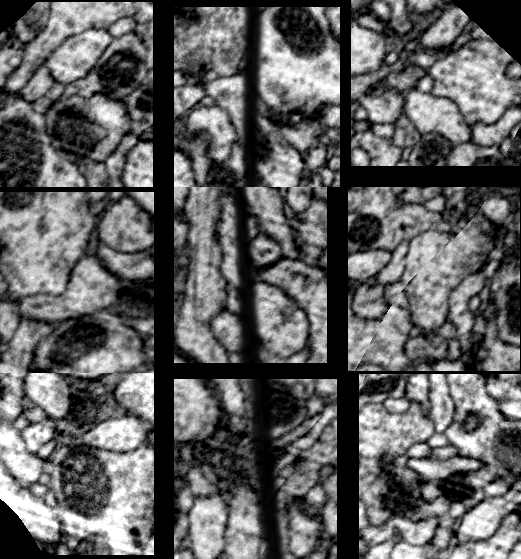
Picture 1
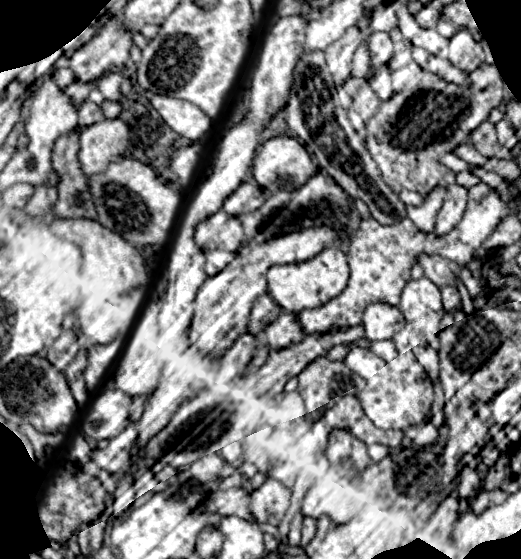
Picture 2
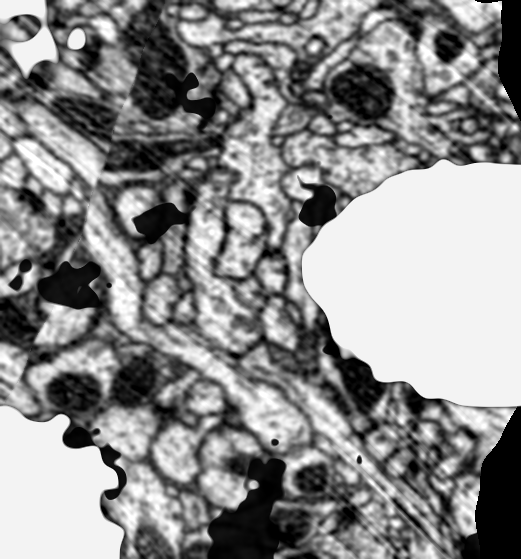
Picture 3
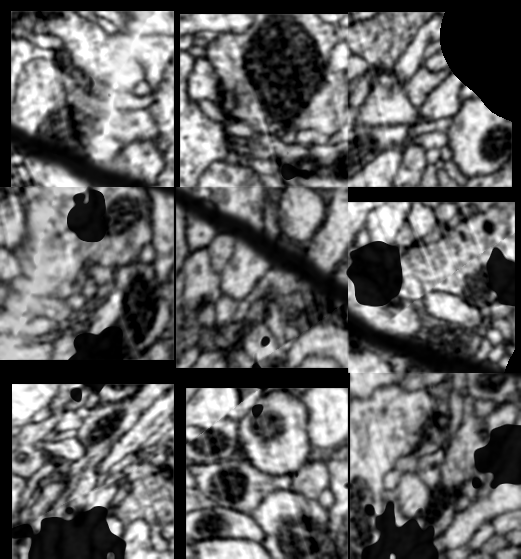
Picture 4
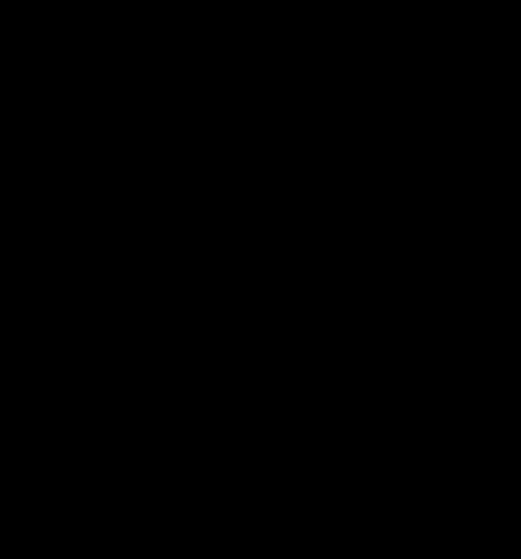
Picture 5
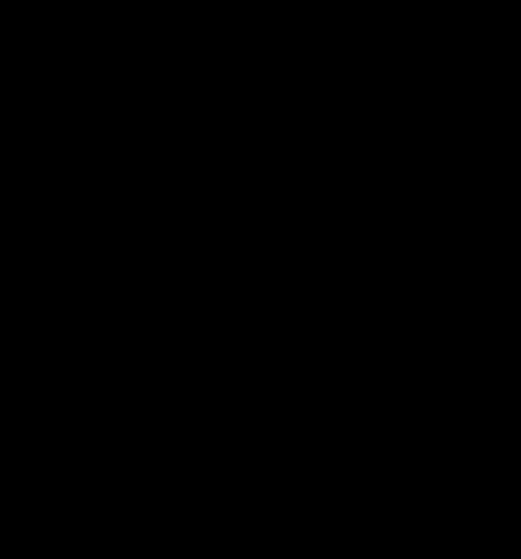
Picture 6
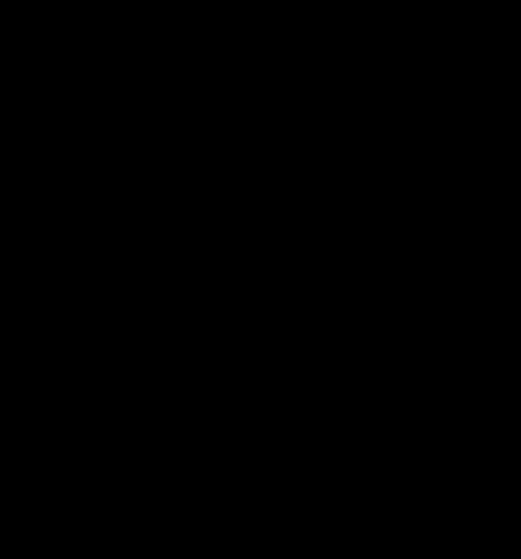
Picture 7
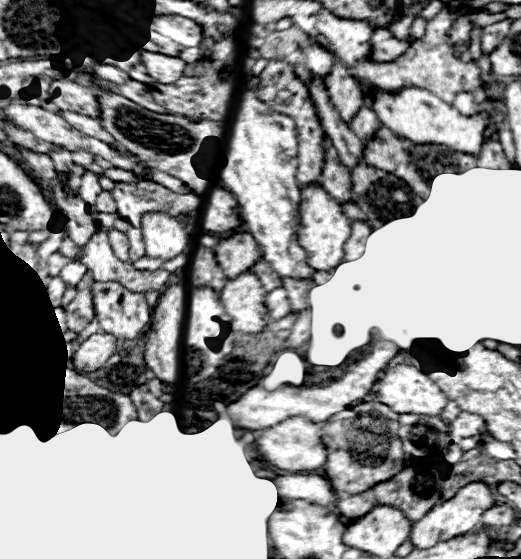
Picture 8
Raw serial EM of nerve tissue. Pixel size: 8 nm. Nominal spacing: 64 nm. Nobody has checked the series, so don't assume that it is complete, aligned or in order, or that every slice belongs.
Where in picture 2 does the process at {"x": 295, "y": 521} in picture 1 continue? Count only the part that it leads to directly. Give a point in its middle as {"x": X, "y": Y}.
{"x": 381, "y": 47}

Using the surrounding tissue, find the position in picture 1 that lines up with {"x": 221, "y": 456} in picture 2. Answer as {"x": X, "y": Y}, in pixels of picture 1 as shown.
{"x": 310, "y": 152}

